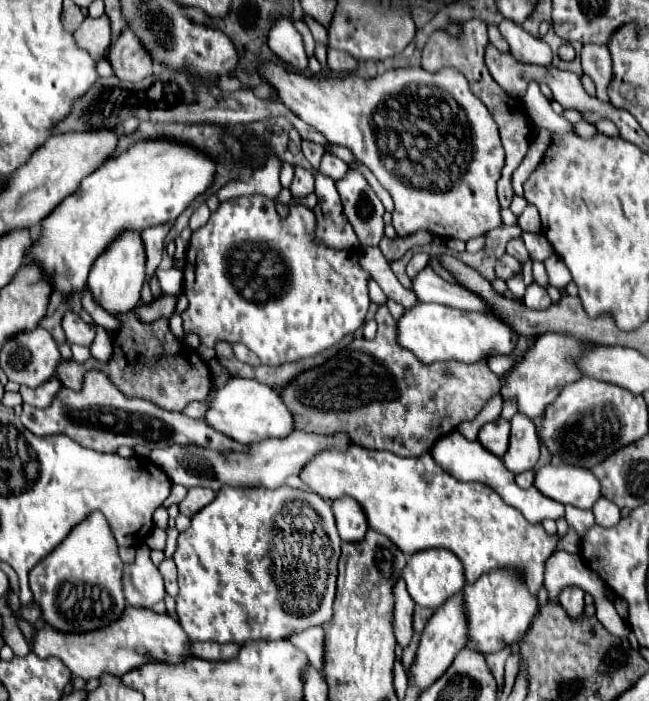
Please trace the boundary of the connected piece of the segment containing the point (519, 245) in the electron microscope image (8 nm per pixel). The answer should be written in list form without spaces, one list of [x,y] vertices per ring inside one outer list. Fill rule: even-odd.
[[[513,239],[513,241],[507,245],[507,253],[513,255],[521,265],[529,259],[529,251],[527,251],[527,247],[525,247],[525,243],[523,243],[521,239]]]

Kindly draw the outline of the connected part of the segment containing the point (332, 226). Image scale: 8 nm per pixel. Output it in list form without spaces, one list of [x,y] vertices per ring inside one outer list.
[[[317,171],[315,190],[319,199],[317,207],[313,209],[317,215],[315,239],[337,249],[357,249],[359,241],[351,223],[347,223],[347,217],[343,215],[343,205],[335,189],[335,181]]]

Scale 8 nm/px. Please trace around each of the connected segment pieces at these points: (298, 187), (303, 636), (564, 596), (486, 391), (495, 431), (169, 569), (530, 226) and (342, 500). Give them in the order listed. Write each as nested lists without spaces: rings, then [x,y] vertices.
[[[295,167],[295,177],[291,181],[291,193],[293,197],[307,197],[313,193],[313,171],[305,167]]]
[[[311,627],[311,629],[305,629],[303,633],[291,635],[289,641],[309,657],[309,663],[319,673],[323,673],[323,655],[325,655],[323,643],[325,643],[325,639],[323,639],[323,629],[321,627]]]
[[[565,587],[563,593],[559,595],[559,603],[571,617],[577,617],[583,613],[583,607],[585,607],[583,591],[579,587]]]
[[[387,305],[377,309],[375,315],[378,329],[373,341],[353,339],[351,345],[341,349],[335,357],[327,359],[323,365],[307,369],[299,373],[285,387],[277,389],[283,403],[293,413],[295,429],[317,433],[317,435],[335,435],[347,433],[357,445],[369,449],[385,449],[399,457],[419,457],[427,453],[433,443],[451,433],[459,423],[471,421],[485,407],[493,393],[499,391],[501,379],[493,375],[485,361],[481,363],[459,363],[459,361],[443,361],[443,363],[419,363],[411,351],[403,351],[399,343],[395,343],[395,319],[391,317]]]
[[[497,419],[493,423],[485,423],[479,431],[479,441],[491,453],[503,457],[507,451],[507,445],[509,445],[509,421]]]
[[[165,559],[161,565],[159,565],[159,571],[165,579],[165,591],[175,597],[177,595],[177,567],[173,563],[173,559]]]
[[[523,211],[523,215],[519,217],[519,227],[529,233],[539,233],[541,231],[539,213],[537,211]]]
[[[339,497],[331,505],[335,521],[337,521],[337,531],[343,541],[361,541],[363,535],[367,533],[367,517],[361,509],[359,503],[351,497]]]

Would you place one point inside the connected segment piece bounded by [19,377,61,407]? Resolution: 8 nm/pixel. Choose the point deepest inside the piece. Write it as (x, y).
(41, 397)

